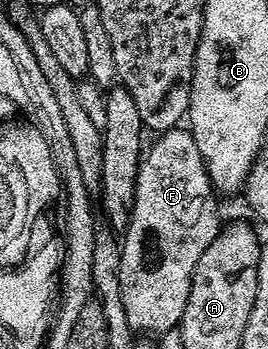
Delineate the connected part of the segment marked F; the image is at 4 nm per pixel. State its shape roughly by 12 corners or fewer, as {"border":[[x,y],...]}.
{"border":[[181,126],[142,157],[119,286],[135,332],[176,329],[218,197]]}

